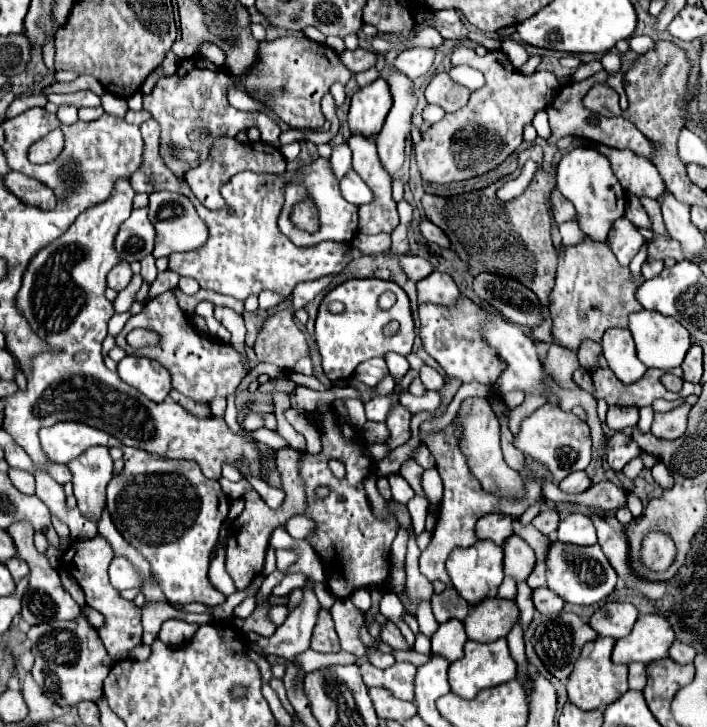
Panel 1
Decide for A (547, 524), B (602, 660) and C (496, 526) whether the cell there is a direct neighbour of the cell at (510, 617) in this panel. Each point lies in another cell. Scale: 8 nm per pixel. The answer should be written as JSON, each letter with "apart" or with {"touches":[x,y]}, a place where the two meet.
{"A":"apart","B":"apart","C":"apart"}

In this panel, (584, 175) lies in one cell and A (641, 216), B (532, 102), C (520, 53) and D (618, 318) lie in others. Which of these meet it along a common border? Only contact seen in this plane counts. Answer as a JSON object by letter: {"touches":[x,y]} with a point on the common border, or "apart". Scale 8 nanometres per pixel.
{"A":{"touches":[625,205]},"B":"apart","C":"apart","D":{"touches":[596,240]}}

